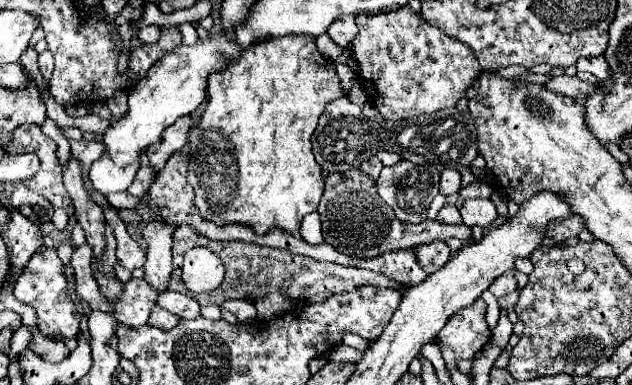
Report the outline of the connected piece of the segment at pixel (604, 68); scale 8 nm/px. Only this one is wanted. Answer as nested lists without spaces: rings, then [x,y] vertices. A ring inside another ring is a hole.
[[[604,56],[594,58],[580,58],[576,63],[577,71],[589,72],[599,81],[605,81],[610,78],[610,70]]]

